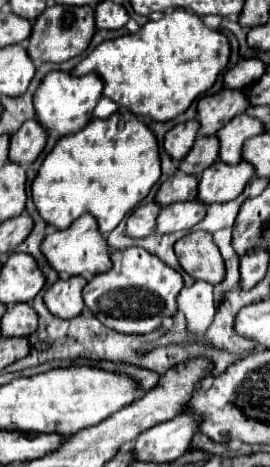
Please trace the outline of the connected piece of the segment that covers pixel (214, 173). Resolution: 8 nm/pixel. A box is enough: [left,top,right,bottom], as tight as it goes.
[198,162,254,204]

